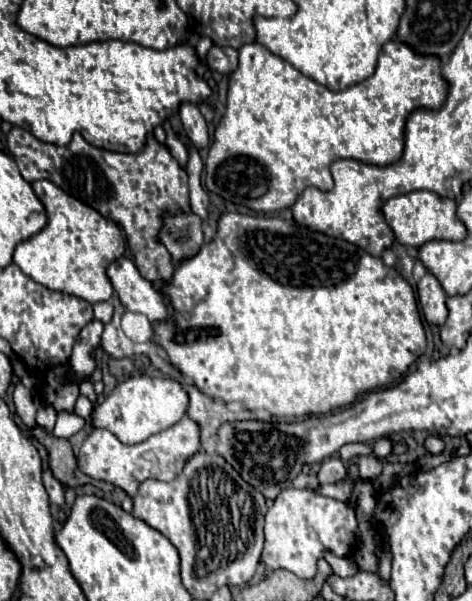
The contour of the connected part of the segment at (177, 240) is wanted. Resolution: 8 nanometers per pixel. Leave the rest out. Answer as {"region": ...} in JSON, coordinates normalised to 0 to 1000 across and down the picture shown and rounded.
{"region":[[[371,356],[350,359],[350,373],[341,379],[341,403],[362,419],[362,429],[371,439],[388,433],[388,426],[413,426],[422,413],[430,409],[430,366],[417,356]]]}

